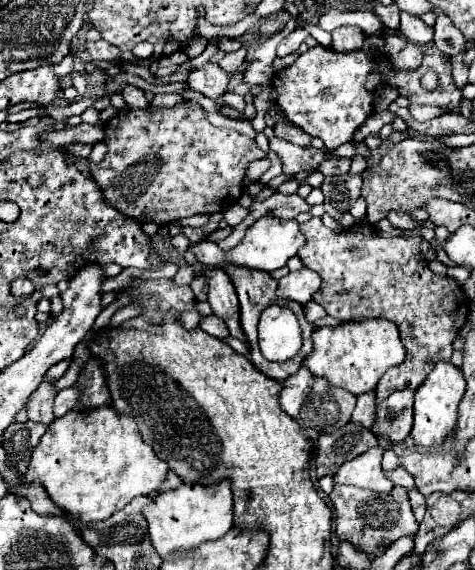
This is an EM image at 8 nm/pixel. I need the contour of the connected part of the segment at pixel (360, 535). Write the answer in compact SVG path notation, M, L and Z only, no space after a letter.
M334 486L330 500L336 510L336 536L340 540L352 542L364 552L382 554L384 548L380 548L380 542L398 540L418 532L418 524L408 500L408 490L402 486L394 486L390 494L376 494L354 486Z

